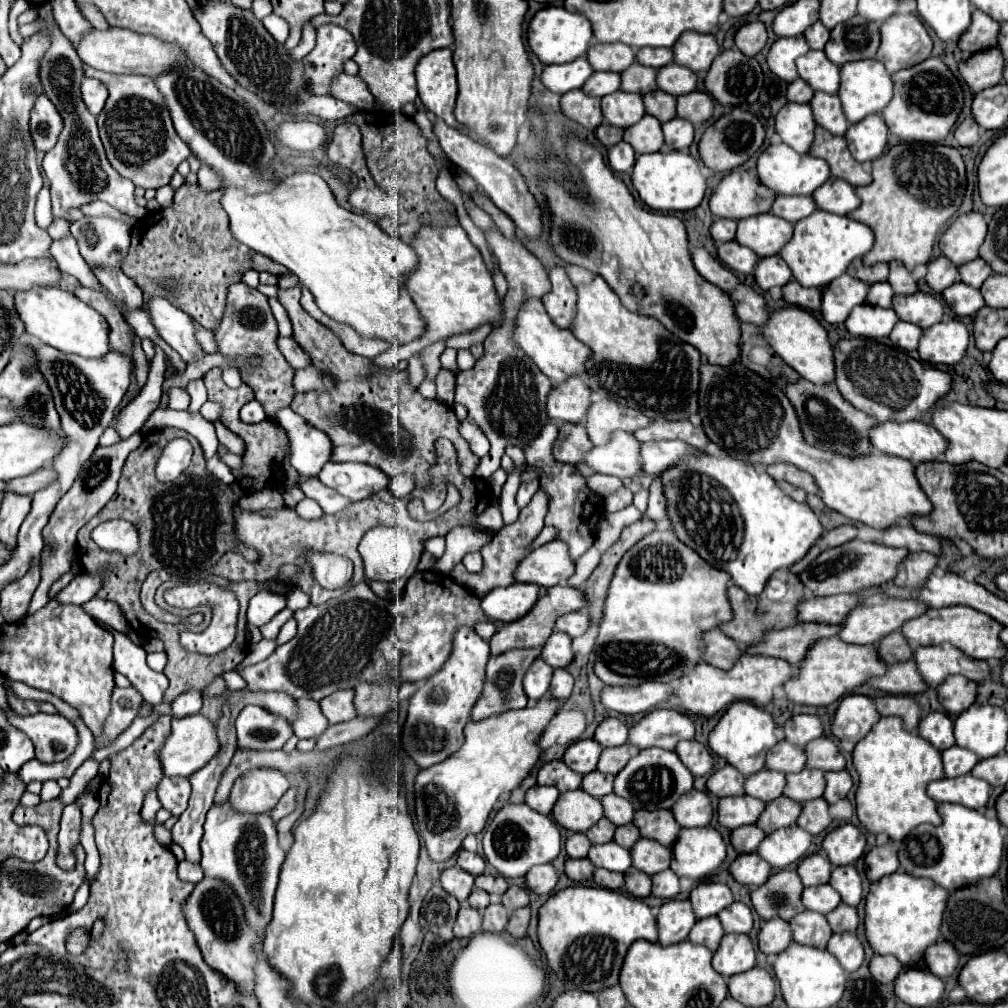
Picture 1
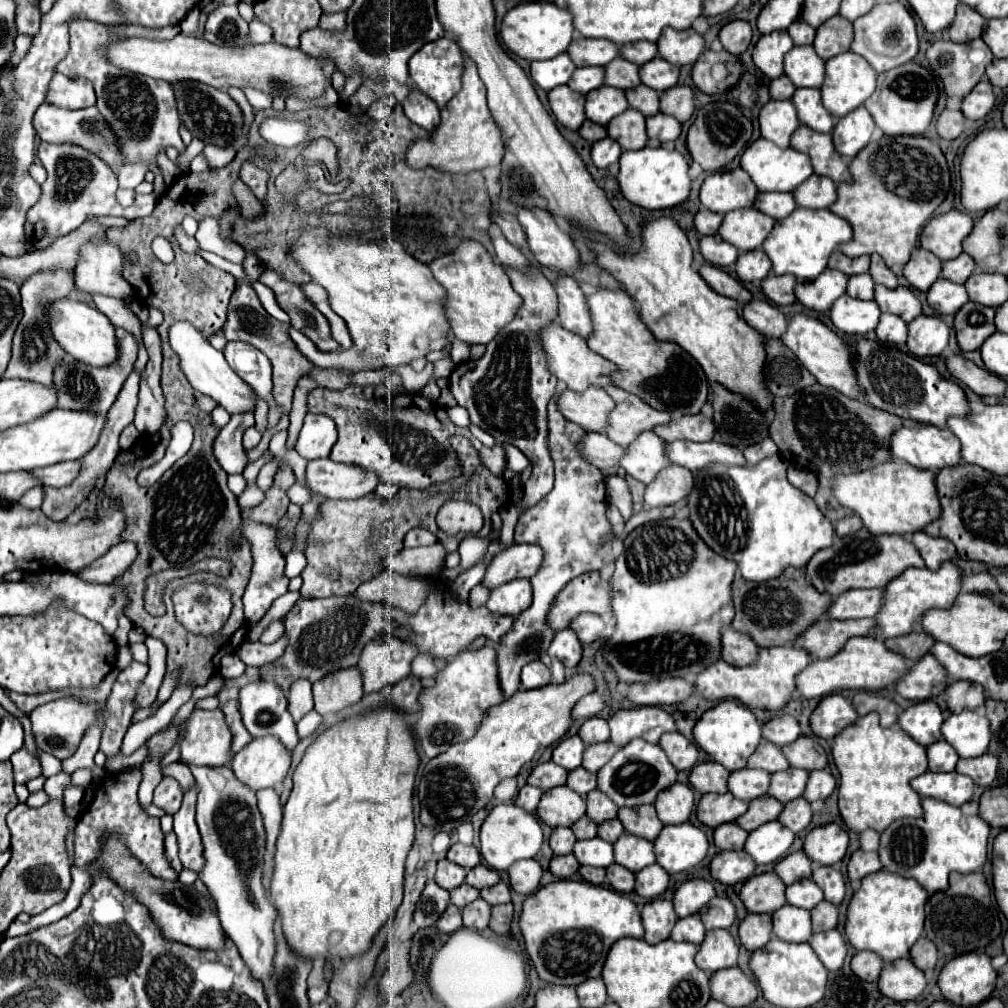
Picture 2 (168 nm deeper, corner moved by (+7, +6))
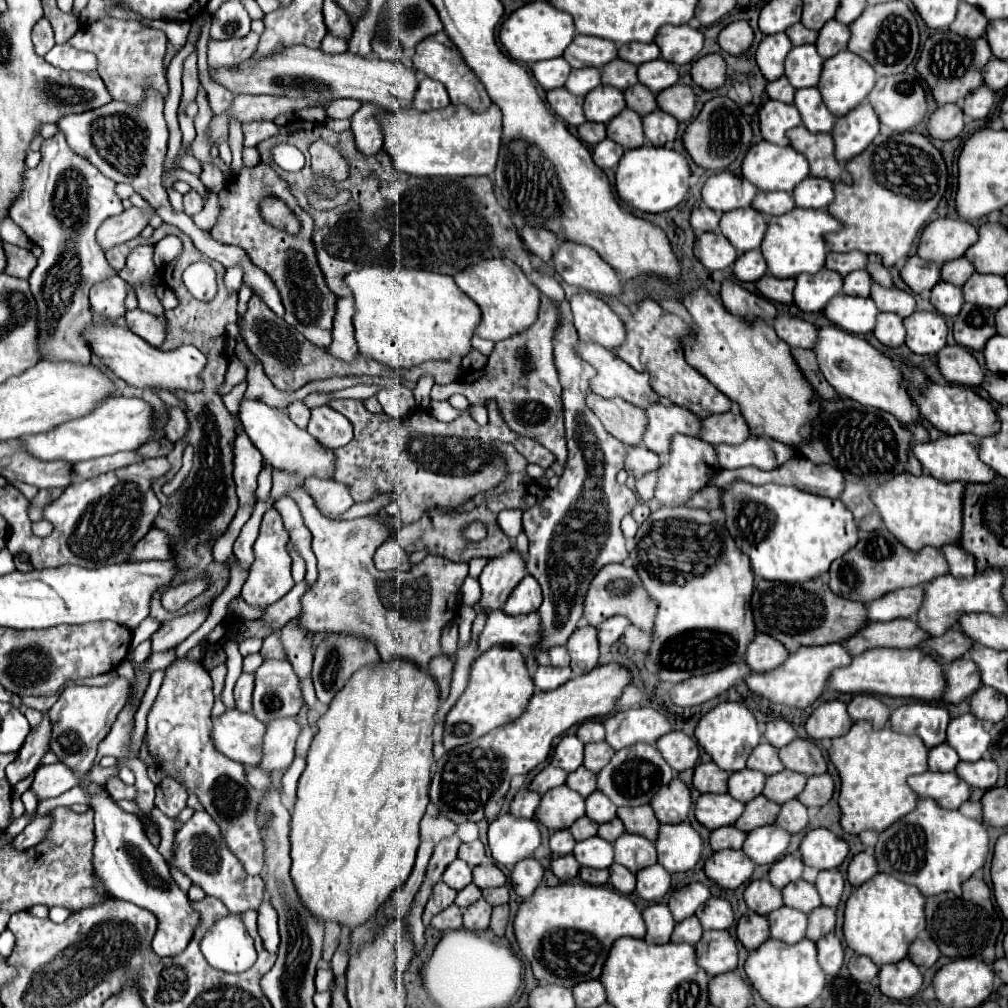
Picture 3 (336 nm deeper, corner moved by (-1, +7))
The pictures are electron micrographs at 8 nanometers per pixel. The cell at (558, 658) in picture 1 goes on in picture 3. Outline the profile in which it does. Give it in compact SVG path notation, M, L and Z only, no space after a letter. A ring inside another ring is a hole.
M581 625L573 631L567 641L567 649L571 655L571 669L575 675L589 673L599 661L599 643L597 643L597 627Z

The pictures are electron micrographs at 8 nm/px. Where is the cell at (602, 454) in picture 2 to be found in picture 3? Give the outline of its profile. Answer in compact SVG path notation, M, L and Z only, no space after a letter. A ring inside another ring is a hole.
M627 447L627 459L625 459L625 469L629 475L635 479L643 477L649 471L657 471L661 465L659 455L645 449L645 447Z

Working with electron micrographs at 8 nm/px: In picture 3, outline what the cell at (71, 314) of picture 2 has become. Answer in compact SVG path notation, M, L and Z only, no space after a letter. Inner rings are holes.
M115 323L91 325L87 337L95 357L99 357L99 361L105 367L109 367L117 377L121 377L127 385L139 389L165 389L165 391L187 391L187 393L201 391L201 371L207 359L193 345L181 345L173 351L161 351L159 347L153 347L145 339L137 337L133 331L123 329Z

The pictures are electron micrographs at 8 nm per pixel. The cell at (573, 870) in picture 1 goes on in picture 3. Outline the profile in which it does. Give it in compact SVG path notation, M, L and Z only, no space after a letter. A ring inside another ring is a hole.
M565 855L565 857L555 857L551 861L551 871L557 879L561 881L569 881L569 879L575 879L577 873L579 873L579 863L573 855Z

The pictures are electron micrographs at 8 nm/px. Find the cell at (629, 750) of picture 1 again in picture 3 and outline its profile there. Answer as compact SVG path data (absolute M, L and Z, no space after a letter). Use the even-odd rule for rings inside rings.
M589 743L585 745L585 757L583 757L583 767L587 767L593 773L599 773L615 755L615 751L605 743Z

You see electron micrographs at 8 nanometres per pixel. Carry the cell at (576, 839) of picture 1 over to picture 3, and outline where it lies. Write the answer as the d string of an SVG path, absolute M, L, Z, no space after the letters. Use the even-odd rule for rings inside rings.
M561 829L561 831L555 831L549 839L549 847L553 851L555 857L559 855L569 855L573 853L573 847L575 847L575 839L573 835L569 833L569 829Z

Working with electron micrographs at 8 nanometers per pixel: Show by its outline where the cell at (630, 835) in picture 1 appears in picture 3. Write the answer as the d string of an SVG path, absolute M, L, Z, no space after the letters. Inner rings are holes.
M615 817L613 821L607 821L607 823L601 823L599 825L599 831L597 831L597 835L601 837L601 839L605 839L605 841L609 841L609 843L613 843L621 833L625 831L625 827L623 827L623 823Z

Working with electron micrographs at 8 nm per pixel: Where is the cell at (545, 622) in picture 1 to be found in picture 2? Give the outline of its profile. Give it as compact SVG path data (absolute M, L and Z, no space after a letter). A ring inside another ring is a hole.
M587 572L573 578L573 582L557 594L547 614L547 626L553 632L563 630L581 612L611 612L611 586L599 578L599 572Z

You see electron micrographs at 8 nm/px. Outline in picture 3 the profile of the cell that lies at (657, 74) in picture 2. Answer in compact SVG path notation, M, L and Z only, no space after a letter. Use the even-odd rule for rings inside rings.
M657 59L657 61L649 61L645 65L639 65L637 77L639 77L639 83L643 83L653 95L657 95L659 91L675 85L679 79L679 73L675 71L675 67L669 61Z

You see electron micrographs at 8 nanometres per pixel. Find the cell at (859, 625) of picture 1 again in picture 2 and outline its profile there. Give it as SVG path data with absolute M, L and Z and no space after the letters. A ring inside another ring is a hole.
M941 562L939 570L929 568L907 568L903 574L893 578L883 588L883 604L879 614L875 616L875 626L871 628L869 636L887 640L895 636L909 634L913 624L919 622L923 612L931 608L949 608L961 590L961 570L951 562Z

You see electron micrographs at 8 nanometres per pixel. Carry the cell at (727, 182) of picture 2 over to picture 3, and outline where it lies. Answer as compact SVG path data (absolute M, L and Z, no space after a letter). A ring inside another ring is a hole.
M721 171L705 181L701 199L709 209L717 213L725 213L725 211L749 207L757 193L759 193L757 187L745 181L743 177L737 177L731 171Z

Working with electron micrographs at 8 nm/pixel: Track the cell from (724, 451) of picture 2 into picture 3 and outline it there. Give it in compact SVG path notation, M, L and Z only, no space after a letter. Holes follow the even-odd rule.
M763 437L747 439L741 445L717 445L719 463L723 469L741 469L741 467L759 467L763 471L777 469L777 457Z

